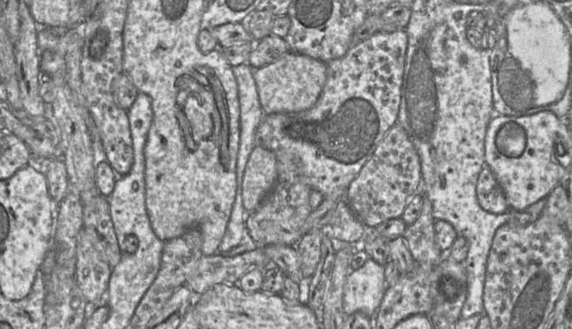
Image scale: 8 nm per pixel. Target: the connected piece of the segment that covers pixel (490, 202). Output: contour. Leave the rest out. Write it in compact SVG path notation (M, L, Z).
M485 165L479 174L476 186L479 205L493 214L502 214L510 210L505 194L492 170Z

